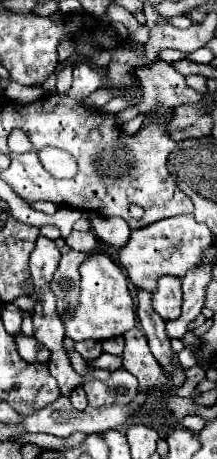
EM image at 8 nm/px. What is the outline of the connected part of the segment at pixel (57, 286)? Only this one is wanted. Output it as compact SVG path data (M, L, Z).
M68 251L60 257L58 269L54 273L54 281L50 281L50 289L56 295L58 301L58 313L62 309L74 309L78 305L78 293L80 293L80 273L78 267L86 259L86 255L78 251Z

